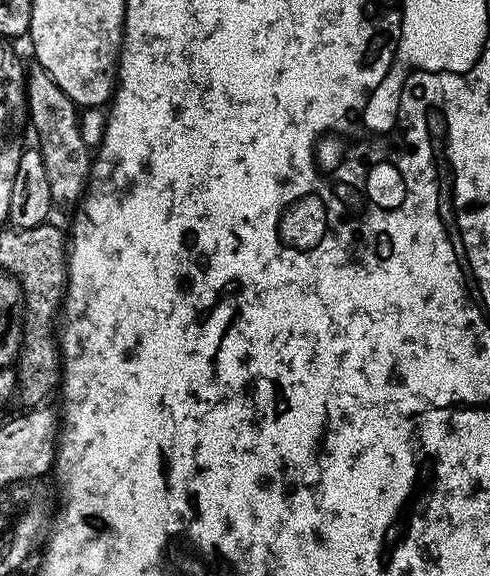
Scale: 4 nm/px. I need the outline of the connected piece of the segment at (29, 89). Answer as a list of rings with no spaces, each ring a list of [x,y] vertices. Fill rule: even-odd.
[[[37,62],[29,65],[25,73],[26,97],[24,103],[28,113],[28,124],[34,127],[38,135],[36,150],[42,155],[44,170],[50,183],[50,198],[55,205],[70,204],[79,199],[90,175],[92,152],[86,149],[86,140],[82,137],[82,128],[78,125],[79,109],[60,90],[54,79]]]

